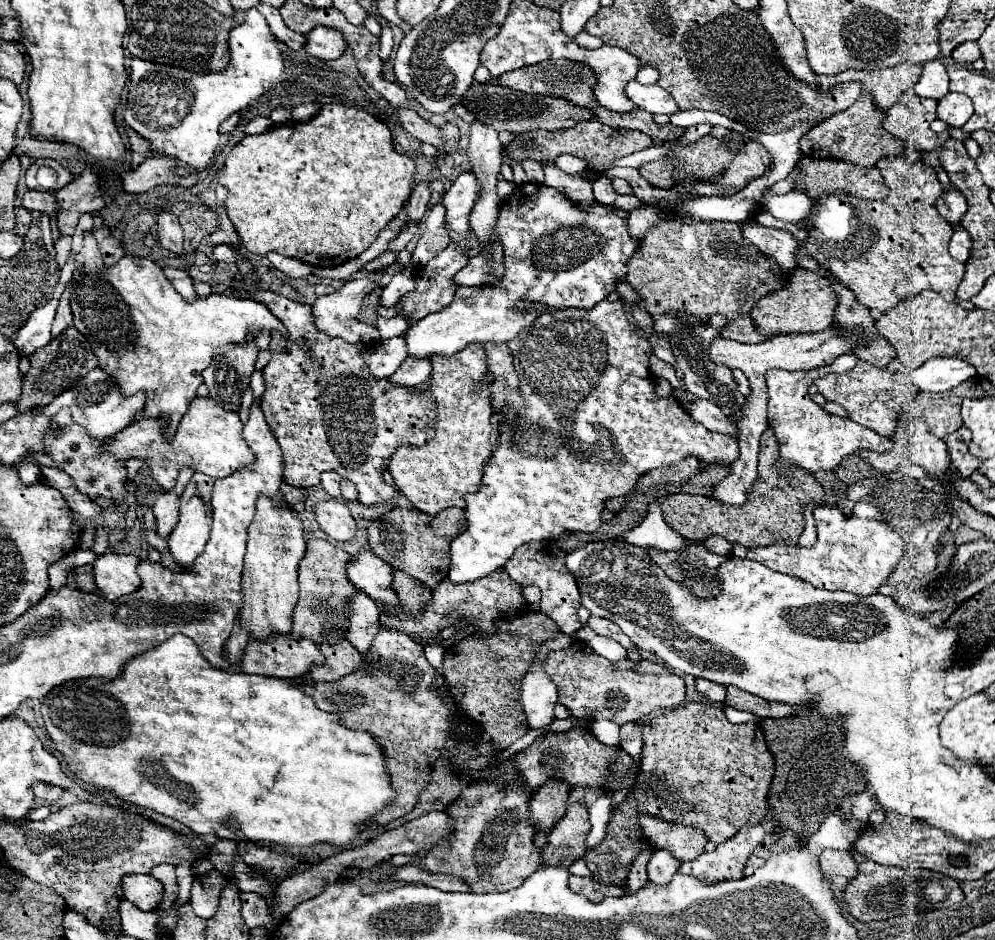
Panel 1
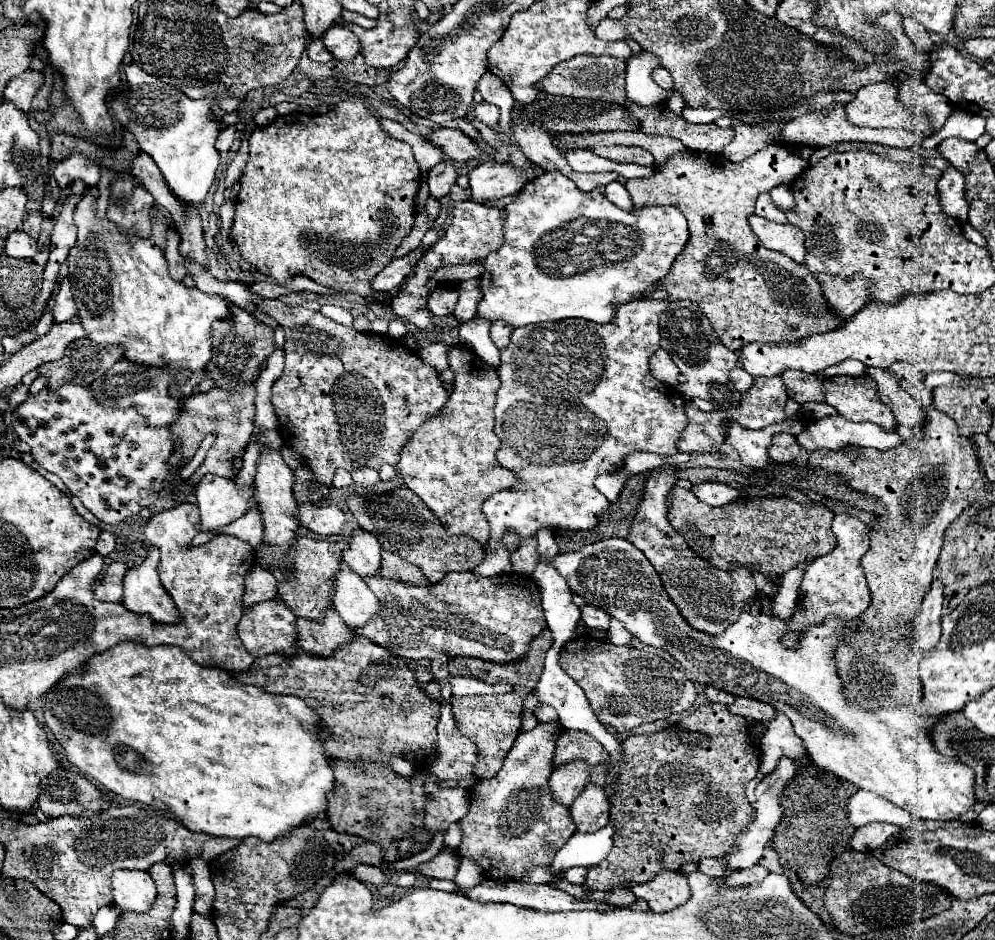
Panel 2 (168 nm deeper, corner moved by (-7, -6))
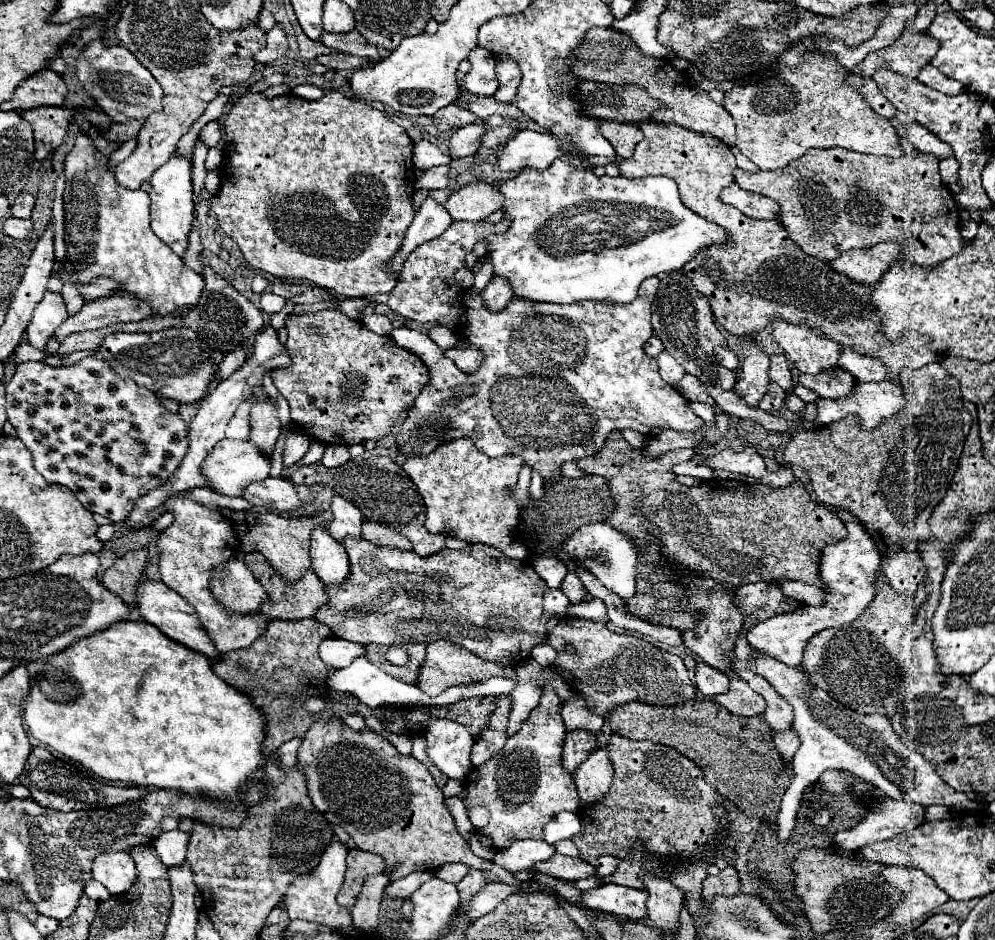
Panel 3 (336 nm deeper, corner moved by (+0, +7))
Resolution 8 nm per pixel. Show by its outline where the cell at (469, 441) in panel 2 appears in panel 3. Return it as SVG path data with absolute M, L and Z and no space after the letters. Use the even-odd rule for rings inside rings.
M457 439L437 447L433 455L407 459L403 469L413 481L417 481L417 489L425 497L427 531L469 543L493 545L513 559L525 559L525 547L513 541L519 507L515 505L515 499L509 497L517 485L517 469L521 467L521 461L523 459L517 455L491 459L481 453L473 441Z

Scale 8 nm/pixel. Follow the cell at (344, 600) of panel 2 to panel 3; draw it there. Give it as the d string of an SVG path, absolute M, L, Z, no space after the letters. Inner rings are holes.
M315 525L311 531L309 557L311 569L325 585L339 585L349 575L349 559L343 543L333 539L321 525Z

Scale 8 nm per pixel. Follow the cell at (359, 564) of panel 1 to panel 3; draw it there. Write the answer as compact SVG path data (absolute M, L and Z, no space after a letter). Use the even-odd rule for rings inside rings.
M335 495L331 499L331 513L333 519L327 525L327 531L337 539L343 541L347 535L349 537L359 537L361 535L361 523L363 523L363 515L361 511L351 505L347 499Z

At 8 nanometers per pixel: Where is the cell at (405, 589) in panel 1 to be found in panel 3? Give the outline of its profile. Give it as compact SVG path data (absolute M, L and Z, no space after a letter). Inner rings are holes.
M363 521L363 529L361 529L361 535L369 541L375 541L377 545L393 545L393 547L399 547L399 549L405 549L405 551L411 551L411 541L389 529L387 525L381 525L381 523L375 523L375 521Z

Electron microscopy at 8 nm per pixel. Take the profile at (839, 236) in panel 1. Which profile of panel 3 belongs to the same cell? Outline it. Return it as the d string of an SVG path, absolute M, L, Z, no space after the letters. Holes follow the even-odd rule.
M829 147L829 149L809 149L803 157L791 161L785 169L775 169L775 171L757 171L757 173L747 173L743 169L735 169L733 171L733 177L737 181L737 185L741 189L747 189L747 191L753 191L753 193L759 193L759 195L765 195L773 201L777 201L779 209L781 209L781 223L785 225L785 229L789 231L789 235L793 237L793 241L797 241L797 245L813 255L813 257L819 257L821 261L833 261L837 259L843 251L849 251L849 249L867 249L871 245L877 245L881 241L897 241L901 243L903 251L901 251L901 257L899 261L909 265L909 263L915 263L915 265L921 265L921 267L935 267L937 263L953 257L955 253L959 253L967 241L961 239L959 231L961 231L961 209L959 209L959 203L955 201L955 195L941 183L941 177L939 177L939 159L931 153L919 153L917 157L913 155L903 155L903 157L897 157L897 159L891 159L891 157L877 157L877 155L863 155L863 153L855 153L855 151L847 151L847 149L841 149L841 147Z

